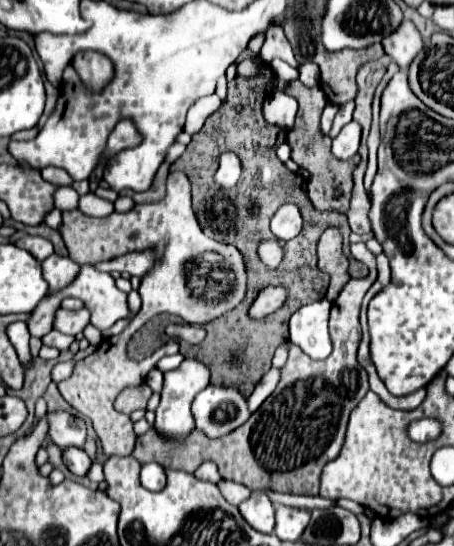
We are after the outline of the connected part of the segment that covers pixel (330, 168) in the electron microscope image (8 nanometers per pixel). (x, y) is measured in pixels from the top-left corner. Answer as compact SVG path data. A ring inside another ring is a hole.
M293 81L285 89L287 95L295 97L299 103L299 113L295 119L293 129L287 133L287 143L291 145L291 159L305 167L309 175L309 197L311 199L351 199L353 189L353 169L357 165L357 157L353 161L339 161L331 153L331 139L321 135L319 129L319 117L323 107L327 105L327 97L321 91L321 87L305 87L301 81Z

